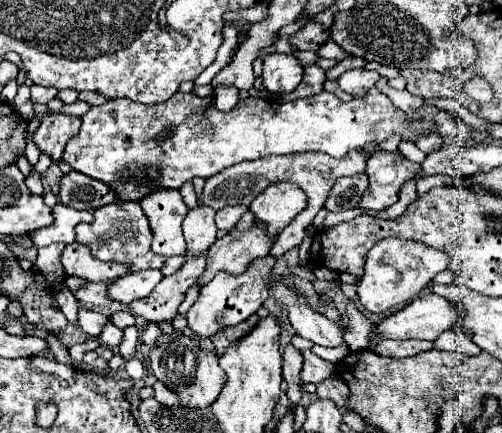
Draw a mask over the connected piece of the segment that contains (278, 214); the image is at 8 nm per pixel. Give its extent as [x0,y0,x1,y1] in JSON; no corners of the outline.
[250,183,306,235]

